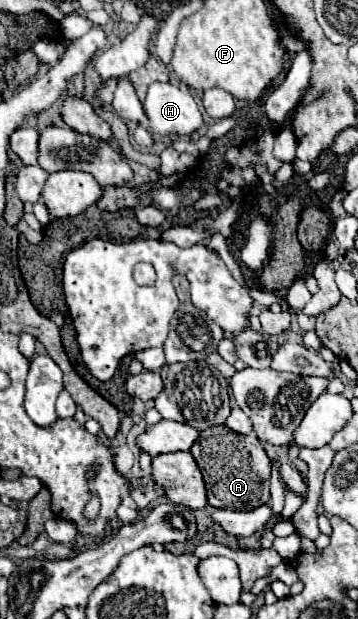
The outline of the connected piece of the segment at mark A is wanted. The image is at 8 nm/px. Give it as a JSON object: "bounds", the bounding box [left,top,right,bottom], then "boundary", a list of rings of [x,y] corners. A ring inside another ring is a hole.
{"bounds":[190,426,272,510],"boundary":[[[214,426],[200,432],[190,448],[208,490],[208,504],[226,510],[254,510],[270,500],[272,462],[256,434],[236,434],[228,426]]]}

